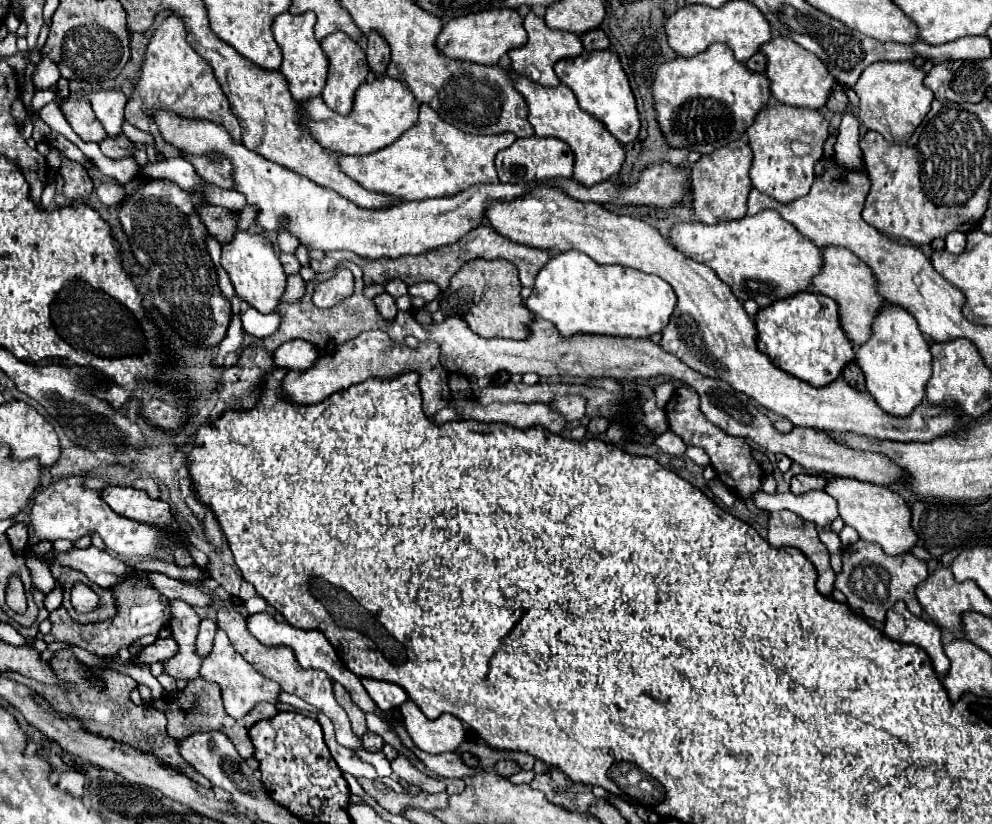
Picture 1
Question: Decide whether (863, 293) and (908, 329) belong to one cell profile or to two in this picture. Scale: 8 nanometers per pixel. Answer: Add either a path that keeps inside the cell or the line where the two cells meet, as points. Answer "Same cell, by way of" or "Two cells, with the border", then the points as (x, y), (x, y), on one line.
Two cells, with the border (856, 348), (865, 344), (871, 338), (872, 324), (876, 316), (880, 315), (883, 307), (887, 304)

